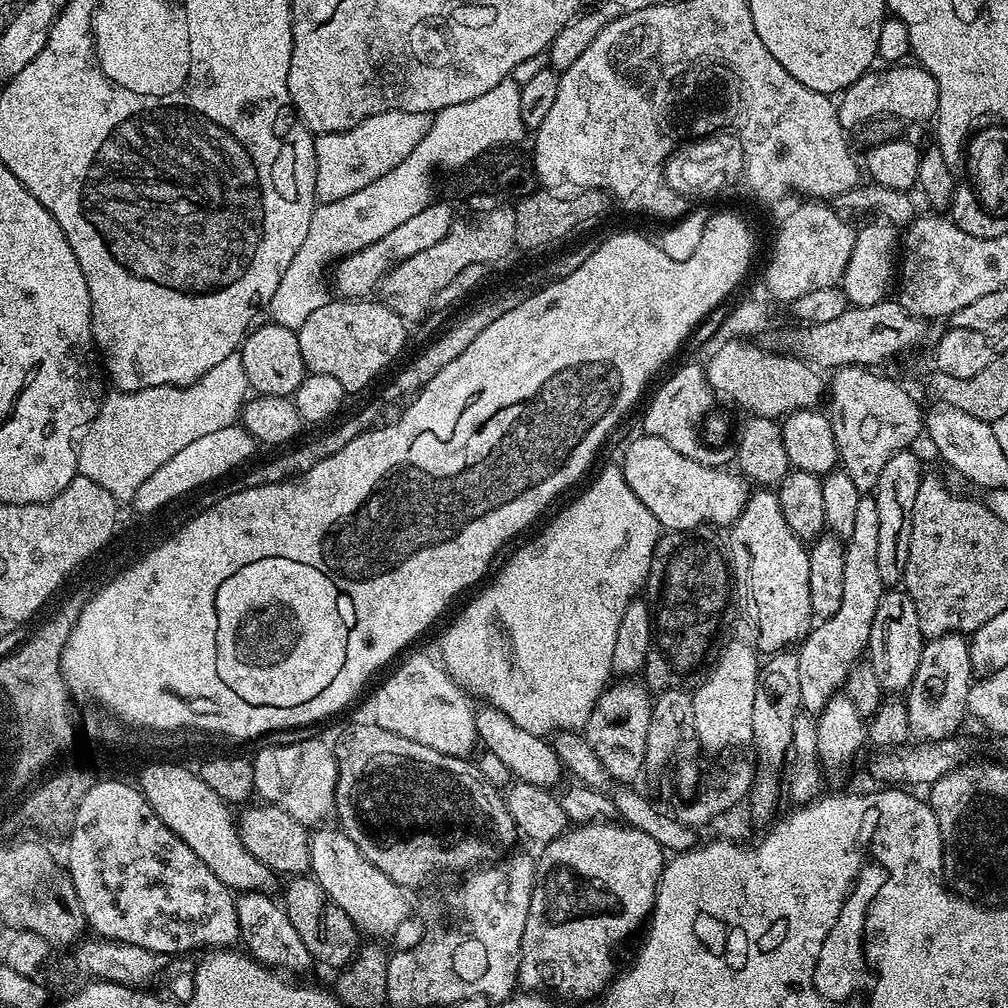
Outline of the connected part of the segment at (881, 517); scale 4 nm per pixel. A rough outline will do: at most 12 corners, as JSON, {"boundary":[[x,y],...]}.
{"boundary":[[915,451],[882,466],[878,570],[886,586],[908,573],[914,498]]}

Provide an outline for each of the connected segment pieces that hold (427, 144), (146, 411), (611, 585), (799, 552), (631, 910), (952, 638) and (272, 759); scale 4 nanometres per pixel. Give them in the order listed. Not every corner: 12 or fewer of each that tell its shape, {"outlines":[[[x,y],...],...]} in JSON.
{"outlines":[[[509,78],[446,106],[409,156],[317,203],[267,319],[293,330],[324,271],[426,207],[428,167],[526,135]],[[239,351],[185,388],[109,391],[79,475],[131,501],[190,442],[235,425]],[[598,473],[441,634],[532,735],[583,729],[658,518]],[[775,491],[731,525],[730,576],[761,653],[814,624],[810,558]],[[623,822],[539,849],[521,989],[595,1001],[665,850]],[[961,633],[923,645],[904,694],[917,741],[957,733],[973,674]],[[296,740],[251,757],[254,792],[305,826],[336,807],[336,754]]]}

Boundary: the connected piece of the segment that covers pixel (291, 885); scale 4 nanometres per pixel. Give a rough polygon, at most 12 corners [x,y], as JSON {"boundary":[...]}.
{"boundary":[[293,877],[282,906],[313,961],[333,970],[360,948],[352,919],[315,877]]}

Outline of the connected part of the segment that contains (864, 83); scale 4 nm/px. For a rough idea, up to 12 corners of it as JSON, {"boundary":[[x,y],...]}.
{"boundary":[[919,64],[869,70],[841,93],[846,132],[880,114],[935,119],[937,80]]}

